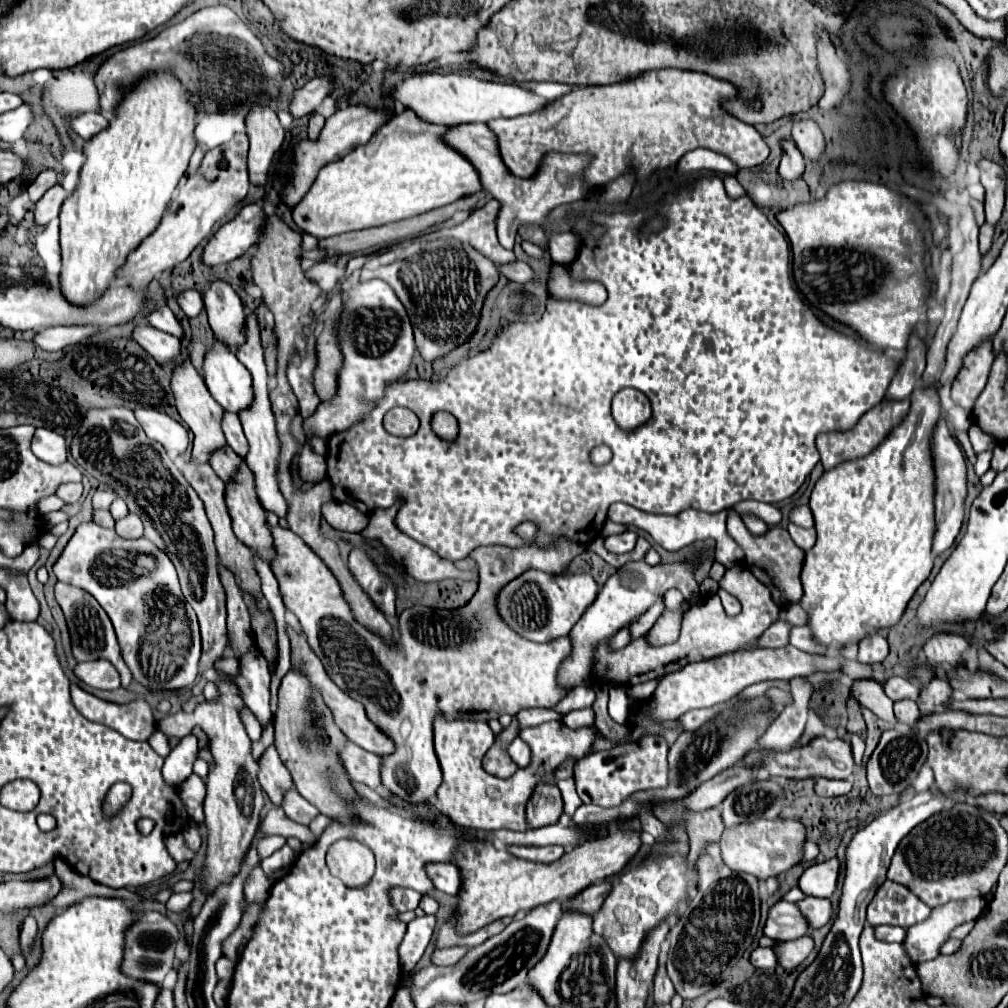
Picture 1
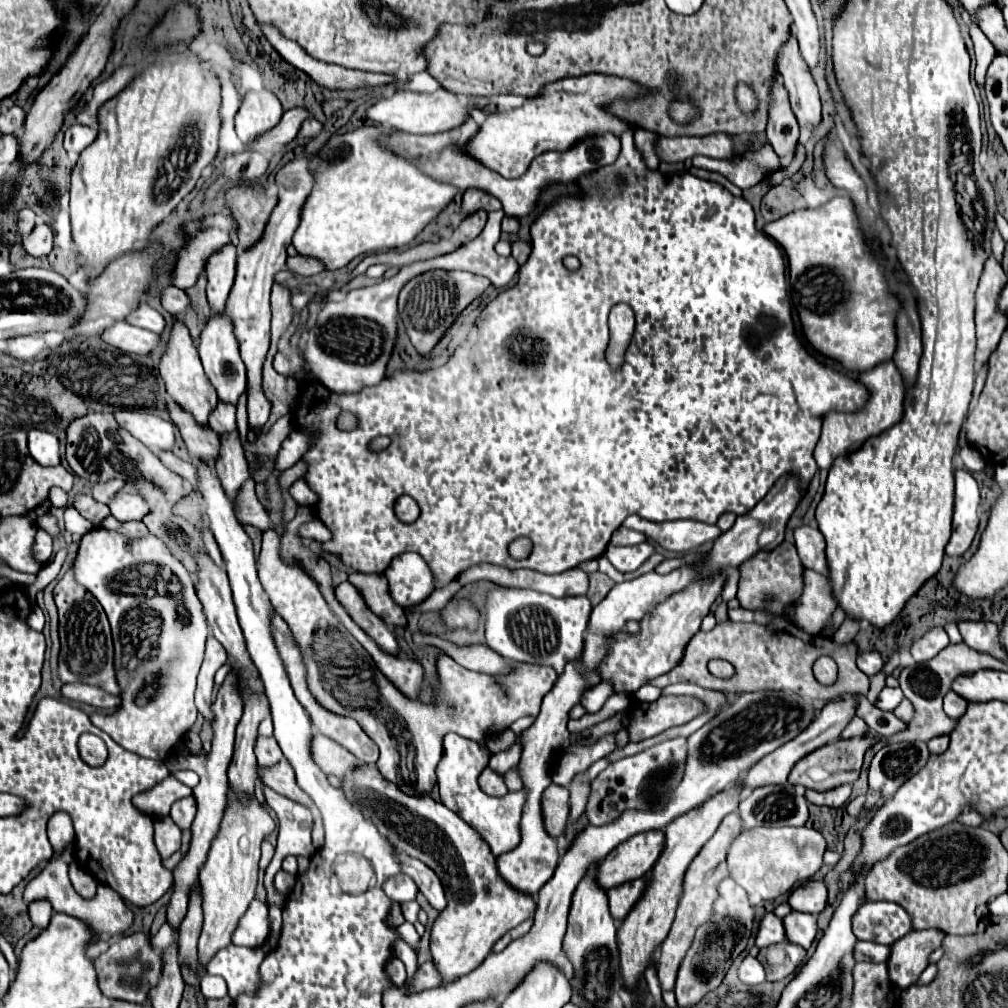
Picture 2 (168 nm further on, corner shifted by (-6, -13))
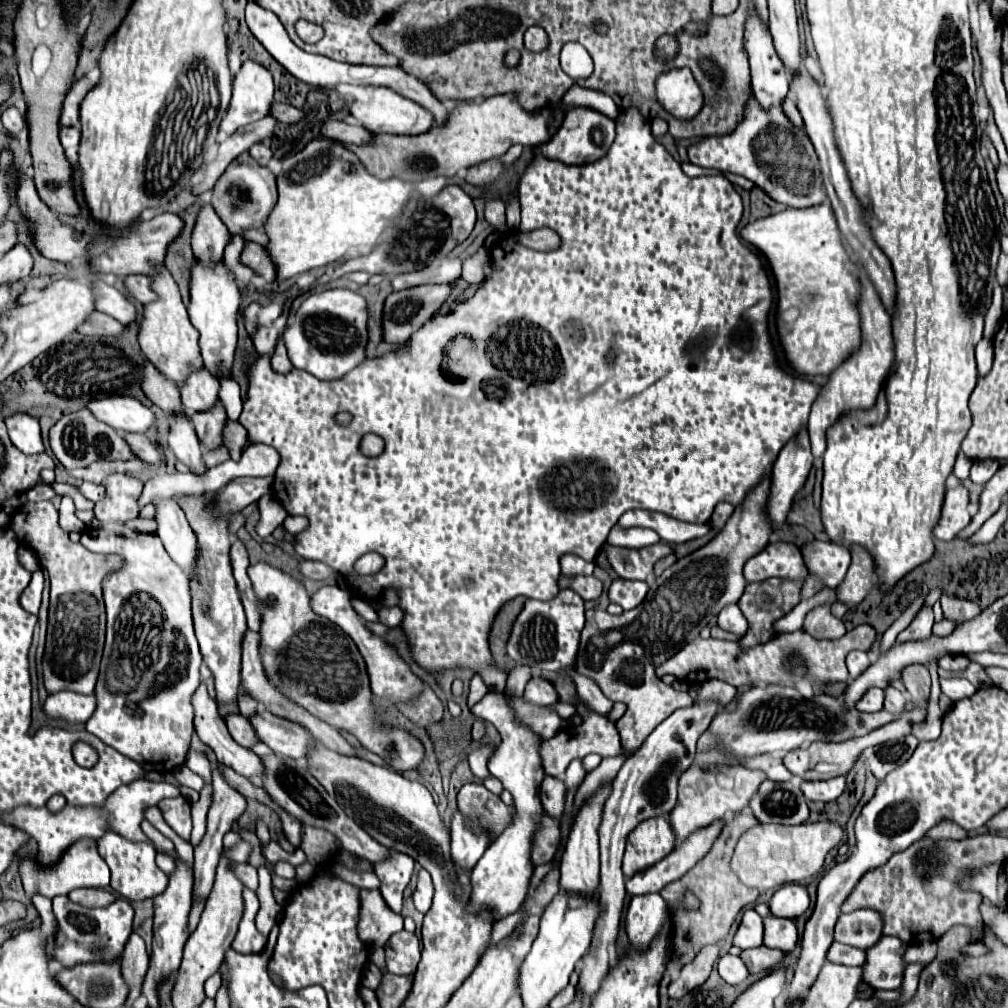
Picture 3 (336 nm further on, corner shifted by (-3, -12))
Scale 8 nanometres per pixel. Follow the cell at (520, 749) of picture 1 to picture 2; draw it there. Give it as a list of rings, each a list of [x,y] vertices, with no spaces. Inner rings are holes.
[[[513,767],[504,775],[505,784],[510,792],[519,791],[523,788],[523,783],[521,783],[521,777],[517,773],[517,769]]]

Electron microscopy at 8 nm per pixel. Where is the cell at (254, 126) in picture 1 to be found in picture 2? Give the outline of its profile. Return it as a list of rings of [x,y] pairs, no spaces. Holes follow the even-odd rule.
[[[251,91],[245,95],[237,115],[235,115],[235,131],[237,137],[249,145],[249,141],[257,141],[261,133],[277,127],[281,121],[283,109],[279,99],[271,91]]]

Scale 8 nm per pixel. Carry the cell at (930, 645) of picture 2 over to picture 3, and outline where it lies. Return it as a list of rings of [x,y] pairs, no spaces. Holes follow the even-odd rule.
[[[922,606],[920,612],[914,616],[910,626],[898,634],[898,644],[910,642],[910,640],[922,640],[932,634],[932,624],[934,624],[934,614],[930,606]]]

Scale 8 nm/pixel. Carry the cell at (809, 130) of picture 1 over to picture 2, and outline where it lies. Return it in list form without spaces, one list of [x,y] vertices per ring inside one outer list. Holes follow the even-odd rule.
[[[793,35],[781,51],[777,71],[783,77],[785,89],[789,91],[791,109],[799,121],[799,127],[809,127],[813,131],[821,123],[821,101],[815,81],[807,71],[807,63],[799,55],[797,39]]]

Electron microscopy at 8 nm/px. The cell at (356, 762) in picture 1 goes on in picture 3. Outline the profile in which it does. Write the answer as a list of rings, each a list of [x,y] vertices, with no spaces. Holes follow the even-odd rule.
[[[258,710],[254,716],[250,716],[250,724],[258,732],[260,742],[264,742],[272,752],[296,760],[306,758],[308,746],[314,740],[310,732],[304,730],[300,724],[274,716],[266,710]]]

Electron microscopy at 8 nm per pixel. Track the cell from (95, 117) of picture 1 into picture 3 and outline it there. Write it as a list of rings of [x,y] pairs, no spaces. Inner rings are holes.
[[[60,128],[60,142],[68,154],[76,152],[78,144],[80,144],[80,130],[78,128]]]

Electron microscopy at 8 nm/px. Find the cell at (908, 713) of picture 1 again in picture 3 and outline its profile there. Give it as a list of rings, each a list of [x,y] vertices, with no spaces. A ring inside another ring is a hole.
[[[886,686],[886,700],[884,700],[884,710],[888,710],[888,712],[894,712],[894,714],[898,714],[898,712],[902,712],[902,708],[904,708],[904,704],[906,704],[906,700],[904,700],[904,696],[896,690],[896,688],[892,688],[892,686]]]

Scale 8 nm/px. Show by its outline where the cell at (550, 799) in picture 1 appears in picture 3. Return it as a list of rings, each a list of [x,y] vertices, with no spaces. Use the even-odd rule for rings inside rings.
[[[546,776],[546,780],[542,780],[542,786],[540,786],[542,806],[556,820],[564,812],[564,796],[566,796],[566,786],[562,780],[554,776]]]

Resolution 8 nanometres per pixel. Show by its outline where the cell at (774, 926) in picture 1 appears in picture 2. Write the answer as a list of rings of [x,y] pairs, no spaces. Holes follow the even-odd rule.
[[[767,913],[767,915],[761,919],[755,945],[757,945],[757,947],[769,947],[769,945],[783,943],[783,941],[787,941],[787,937],[785,937],[785,927],[783,927],[783,919],[777,917],[775,913]]]

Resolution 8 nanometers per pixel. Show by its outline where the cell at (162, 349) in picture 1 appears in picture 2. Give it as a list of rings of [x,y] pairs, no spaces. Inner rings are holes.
[[[117,323],[105,329],[101,339],[117,349],[123,349],[125,353],[137,353],[137,355],[149,355],[153,353],[155,347],[161,345],[161,339],[157,333],[149,333],[129,323]]]

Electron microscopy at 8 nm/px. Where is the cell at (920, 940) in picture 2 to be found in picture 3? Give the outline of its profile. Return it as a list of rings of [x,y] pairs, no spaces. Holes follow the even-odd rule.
[[[882,936],[874,948],[866,950],[862,980],[874,990],[898,990],[904,974],[904,950],[908,946],[892,936]]]

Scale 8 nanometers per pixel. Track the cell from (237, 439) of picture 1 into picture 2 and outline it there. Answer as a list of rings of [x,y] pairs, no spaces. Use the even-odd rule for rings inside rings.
[[[219,403],[217,409],[209,415],[209,425],[215,433],[219,435],[229,435],[237,431],[237,421],[235,421],[235,407]]]

